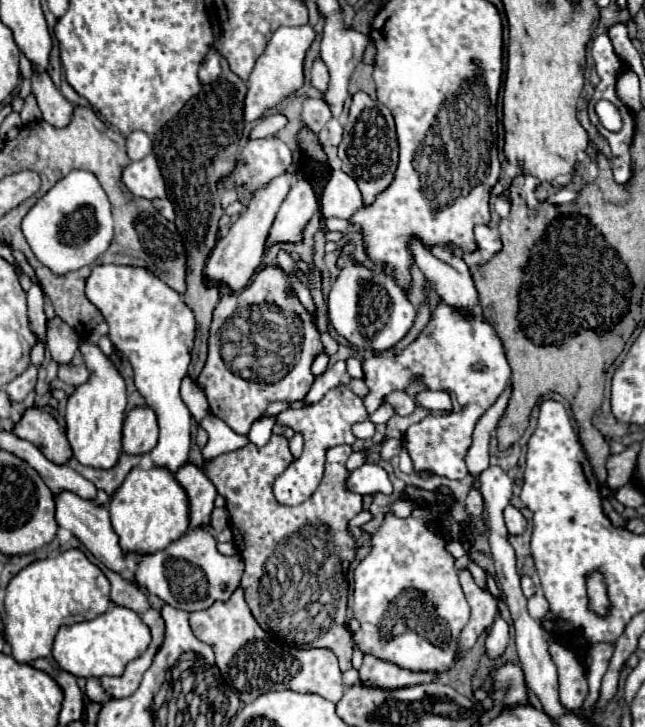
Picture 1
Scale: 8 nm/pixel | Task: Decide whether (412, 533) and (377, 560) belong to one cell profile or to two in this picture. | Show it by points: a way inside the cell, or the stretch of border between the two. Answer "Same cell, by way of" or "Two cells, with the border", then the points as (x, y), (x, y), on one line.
Same cell, by way of (387, 540), (378, 555)

